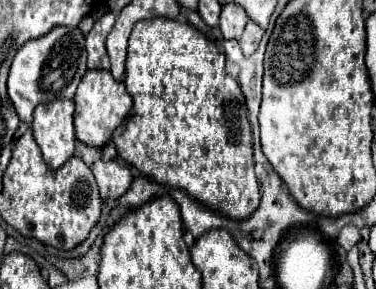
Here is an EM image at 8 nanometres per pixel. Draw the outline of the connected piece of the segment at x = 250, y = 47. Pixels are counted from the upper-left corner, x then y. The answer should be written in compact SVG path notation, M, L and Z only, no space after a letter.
M248 21L242 37L240 37L240 47L244 55L252 55L258 49L258 43L264 35L264 29L260 25L254 25L254 21Z

